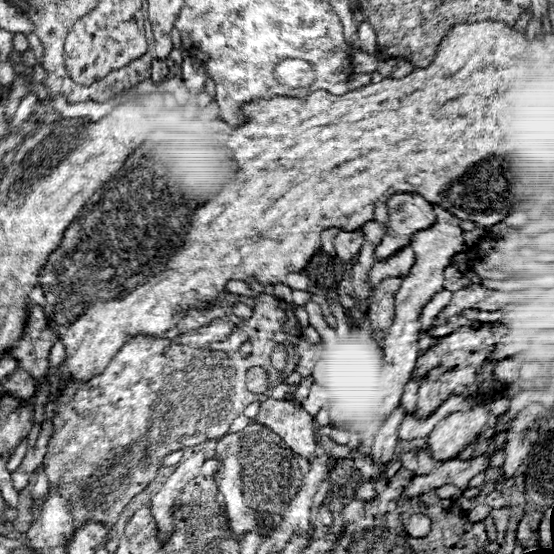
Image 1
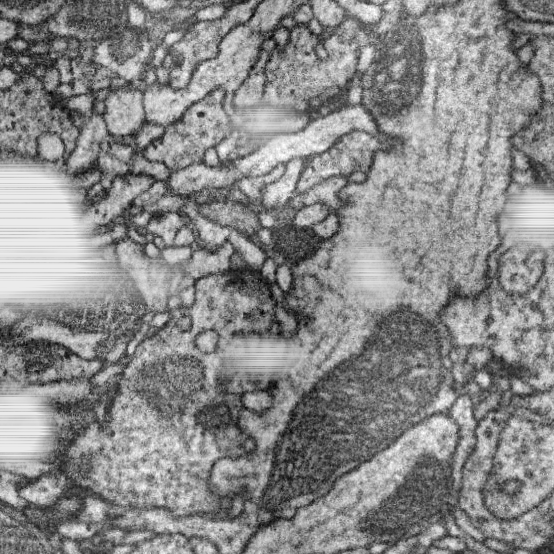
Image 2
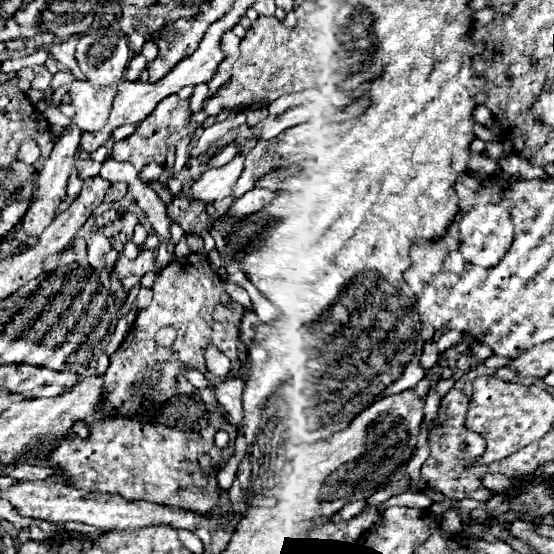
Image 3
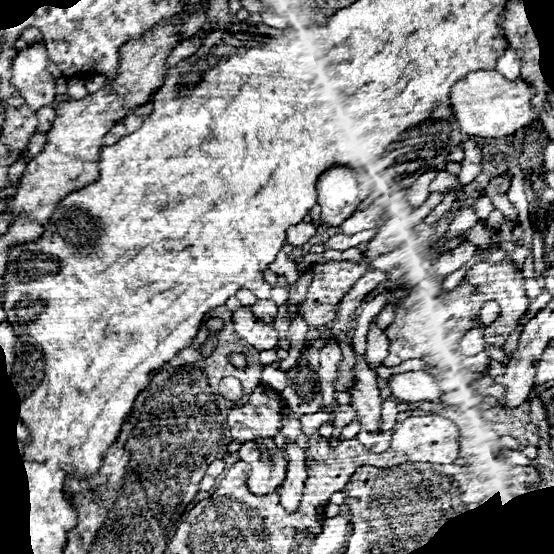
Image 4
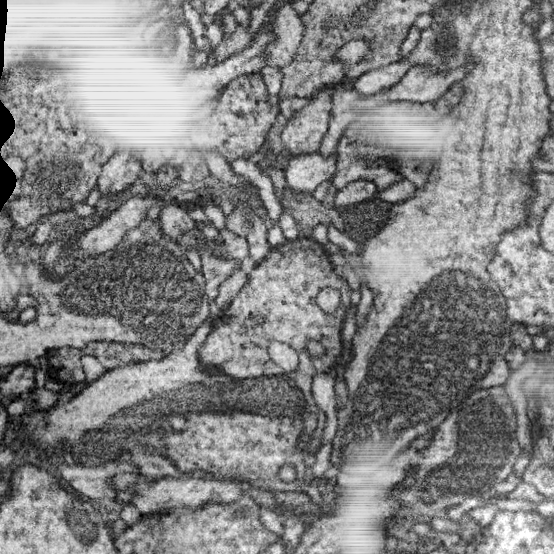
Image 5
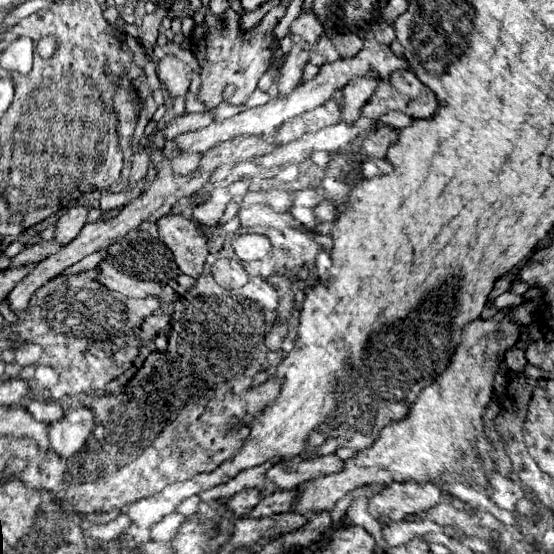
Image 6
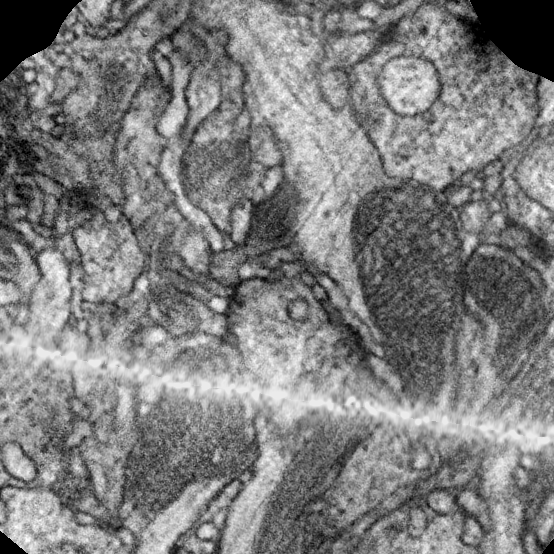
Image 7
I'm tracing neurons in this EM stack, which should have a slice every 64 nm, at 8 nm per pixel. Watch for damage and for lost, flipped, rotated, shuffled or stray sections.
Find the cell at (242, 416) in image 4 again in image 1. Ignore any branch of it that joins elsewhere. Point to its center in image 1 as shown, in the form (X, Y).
(292, 422)

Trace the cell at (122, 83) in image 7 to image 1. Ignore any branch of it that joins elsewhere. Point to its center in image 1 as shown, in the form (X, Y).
(497, 260)

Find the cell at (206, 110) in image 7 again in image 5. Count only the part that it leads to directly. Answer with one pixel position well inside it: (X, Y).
(420, 86)

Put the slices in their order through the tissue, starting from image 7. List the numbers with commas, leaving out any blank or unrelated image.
7, 5, 3, 2, 1, 6, 4

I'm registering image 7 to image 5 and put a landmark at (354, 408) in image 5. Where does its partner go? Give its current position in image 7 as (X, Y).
(396, 365)

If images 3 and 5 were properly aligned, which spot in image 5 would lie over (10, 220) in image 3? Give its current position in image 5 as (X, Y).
(80, 202)

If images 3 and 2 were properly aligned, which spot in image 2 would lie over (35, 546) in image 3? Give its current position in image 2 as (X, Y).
(63, 549)

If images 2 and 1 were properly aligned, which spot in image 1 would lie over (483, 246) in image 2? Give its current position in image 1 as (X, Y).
(317, 107)

